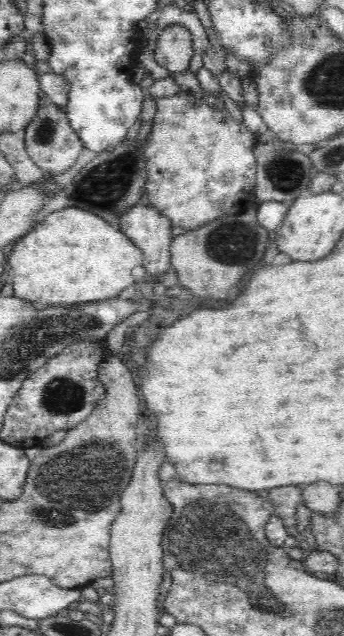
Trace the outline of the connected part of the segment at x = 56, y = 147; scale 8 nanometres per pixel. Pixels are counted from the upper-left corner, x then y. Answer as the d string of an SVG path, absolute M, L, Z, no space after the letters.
M51 101L41 103L37 113L35 113L30 123L23 129L27 153L33 160L33 163L39 169L42 169L43 173L59 175L67 171L77 159L81 147L84 146L82 140L70 126L64 110L65 108Z

